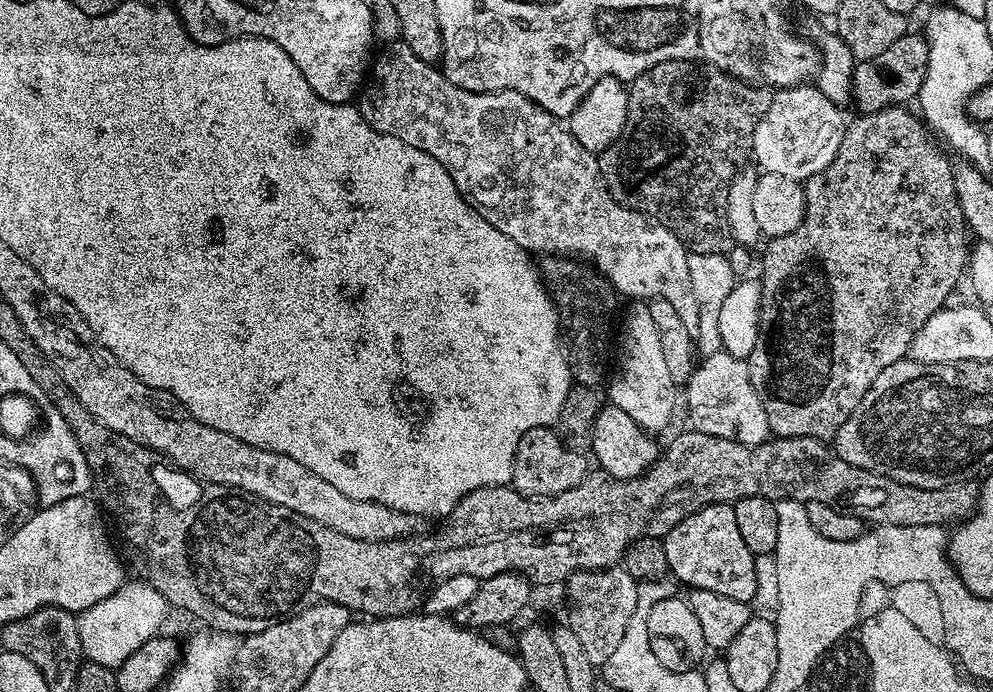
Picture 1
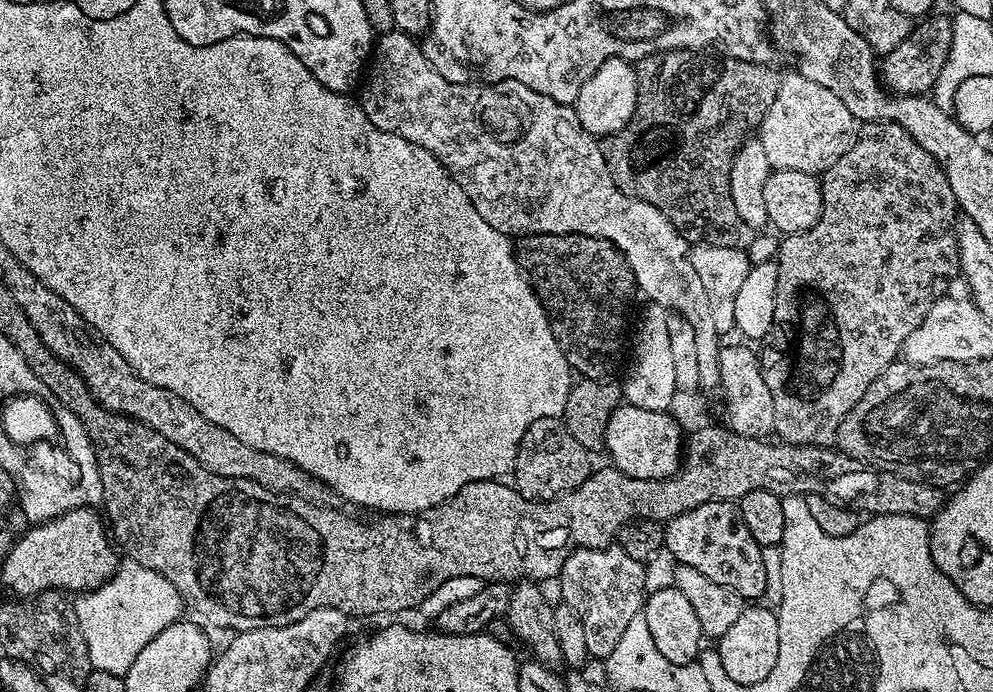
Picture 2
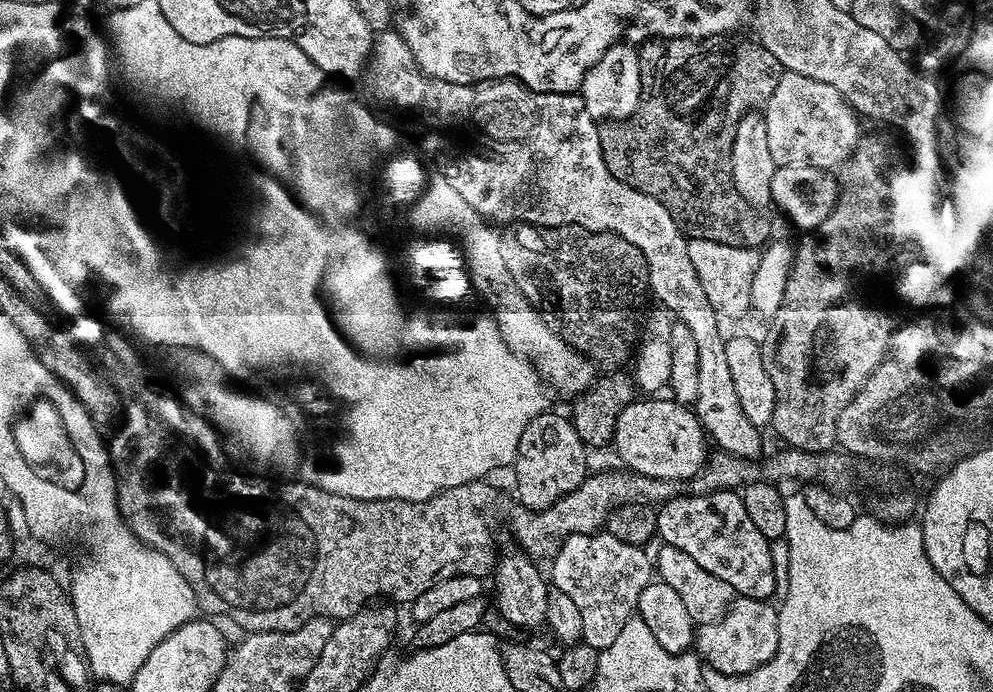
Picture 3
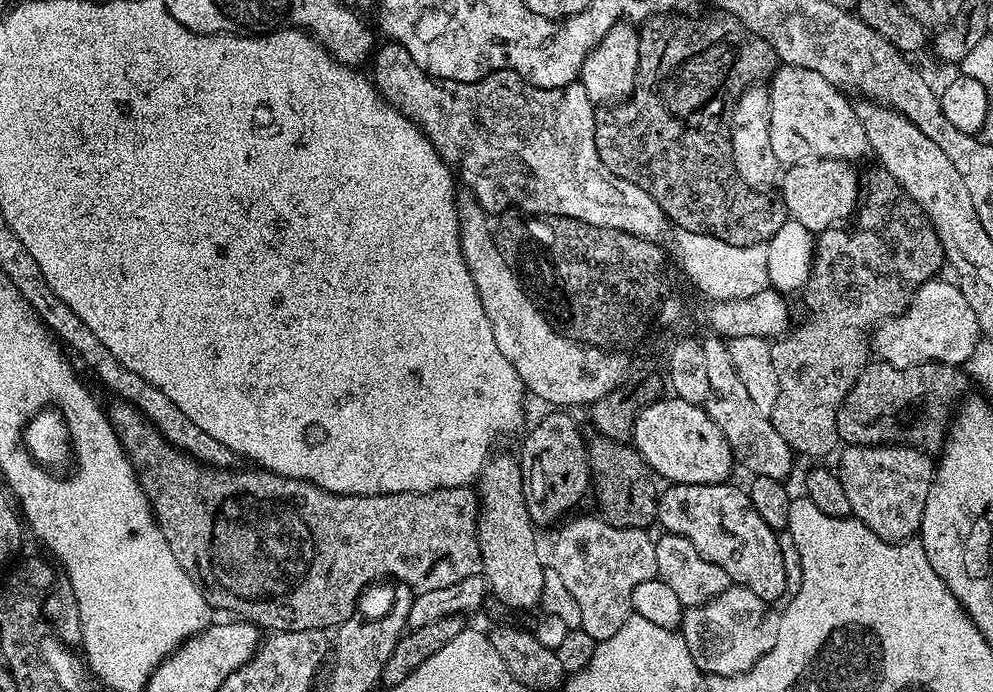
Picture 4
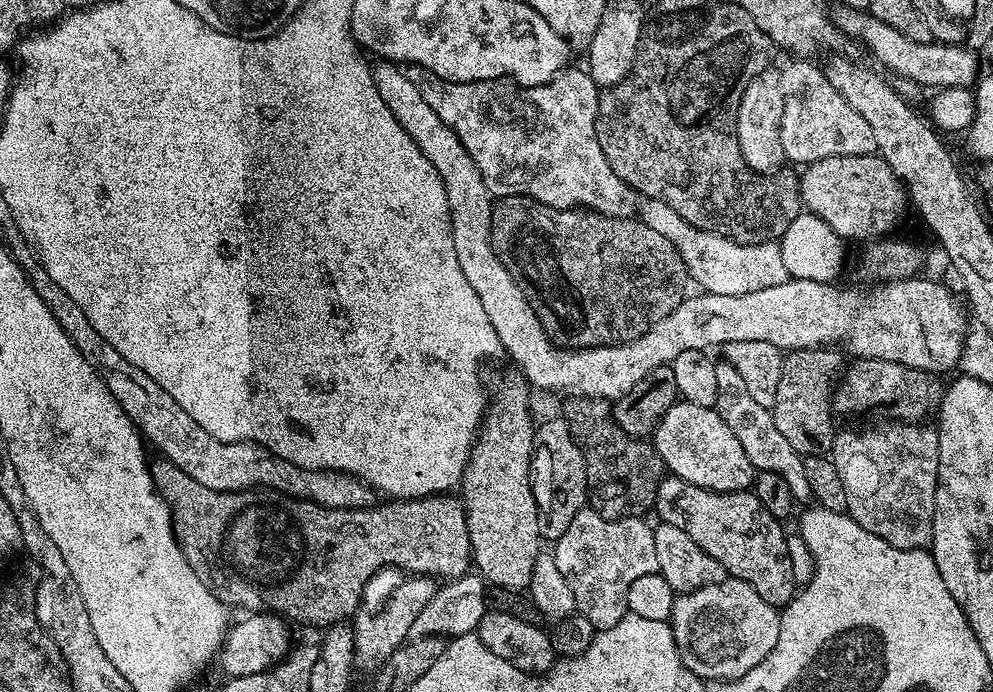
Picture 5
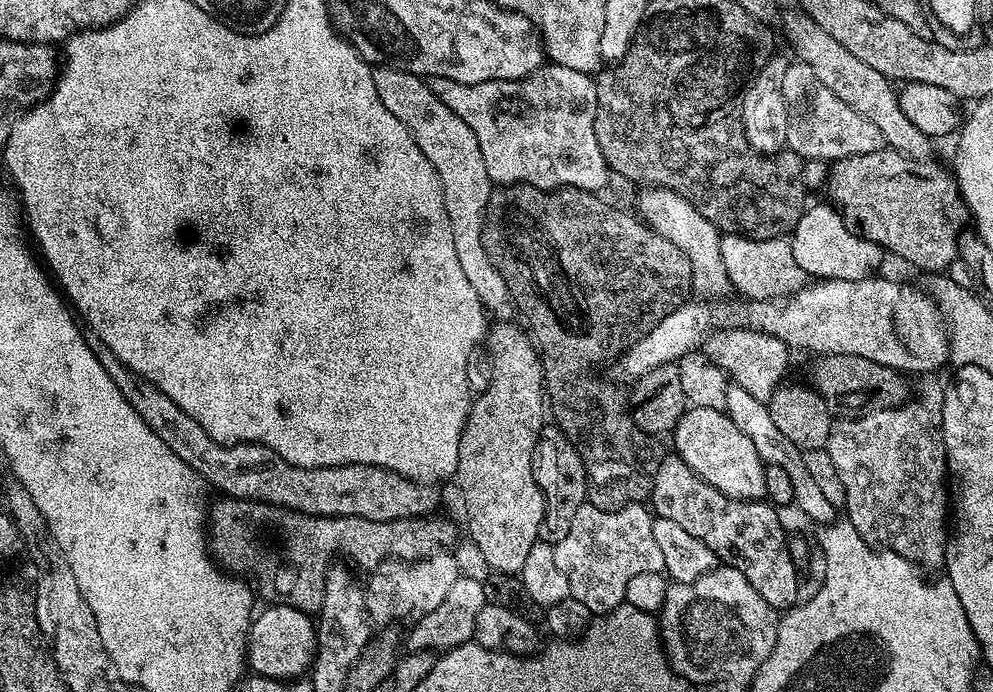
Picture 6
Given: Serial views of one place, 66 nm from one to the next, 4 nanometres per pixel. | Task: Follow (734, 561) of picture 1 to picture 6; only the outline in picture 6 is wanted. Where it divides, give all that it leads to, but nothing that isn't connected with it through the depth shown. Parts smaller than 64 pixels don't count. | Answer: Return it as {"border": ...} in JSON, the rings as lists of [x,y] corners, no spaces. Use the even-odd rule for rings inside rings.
{"border":[[[675,454],[665,455],[661,459],[658,470],[654,474],[654,486],[650,497],[650,508],[656,516],[670,518],[670,522],[684,527],[694,538],[702,538],[710,550],[714,550],[717,561],[721,565],[738,570],[771,608],[788,610],[801,599],[800,576],[798,565],[792,561],[792,555],[788,549],[789,533],[784,533],[784,524],[780,521],[781,513],[773,505],[764,500],[731,500],[722,490],[714,490],[680,456]]]}

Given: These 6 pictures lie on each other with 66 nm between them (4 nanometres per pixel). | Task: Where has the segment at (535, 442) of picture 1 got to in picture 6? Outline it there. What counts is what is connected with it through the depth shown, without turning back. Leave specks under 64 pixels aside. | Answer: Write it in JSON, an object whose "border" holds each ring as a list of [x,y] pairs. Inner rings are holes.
{"border":[[[546,426],[540,432],[540,440],[536,443],[536,484],[542,490],[544,499],[544,517],[540,523],[540,539],[555,545],[566,538],[570,530],[570,522],[574,522],[574,514],[578,514],[578,506],[589,499],[590,485],[584,472],[584,463],[578,450],[555,426]]]}

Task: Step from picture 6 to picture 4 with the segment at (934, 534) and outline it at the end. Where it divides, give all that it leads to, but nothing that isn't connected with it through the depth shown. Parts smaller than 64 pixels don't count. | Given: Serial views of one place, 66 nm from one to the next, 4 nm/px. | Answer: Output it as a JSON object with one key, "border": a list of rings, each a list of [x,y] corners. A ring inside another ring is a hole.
{"border":[[[850,444],[839,453],[840,468],[838,475],[846,498],[850,498],[852,516],[859,520],[863,527],[874,530],[874,534],[883,540],[908,542],[920,531],[922,510],[926,510],[926,494],[934,475],[934,460],[927,452],[919,448],[910,448],[907,444]]]}

